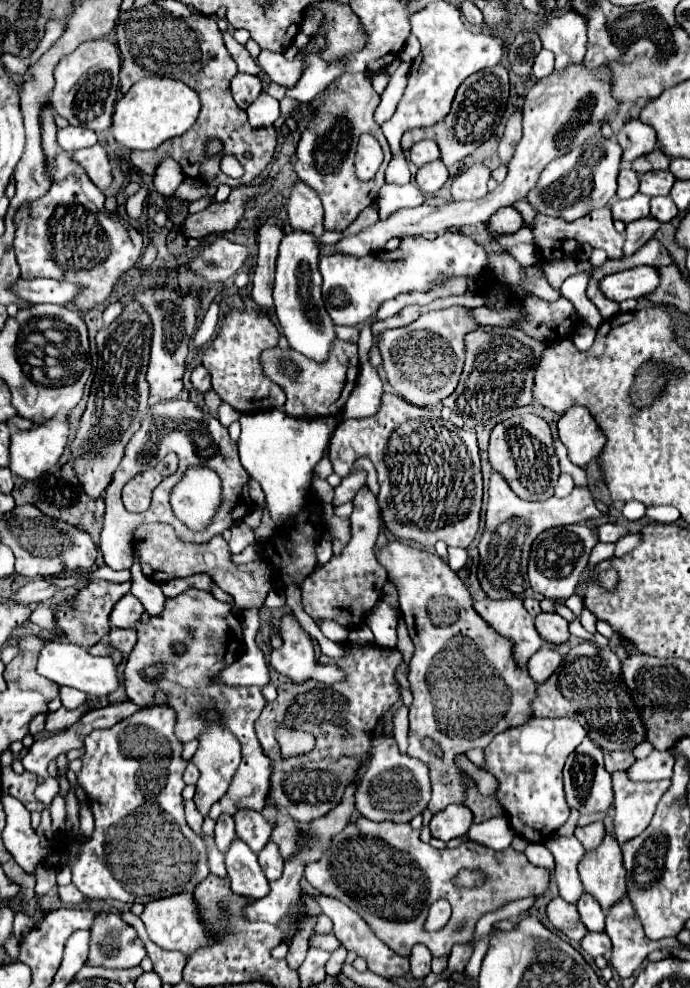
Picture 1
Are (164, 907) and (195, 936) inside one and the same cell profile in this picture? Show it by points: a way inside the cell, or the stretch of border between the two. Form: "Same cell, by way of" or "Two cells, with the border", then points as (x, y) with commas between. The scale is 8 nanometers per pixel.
Same cell, by way of (189, 919)

